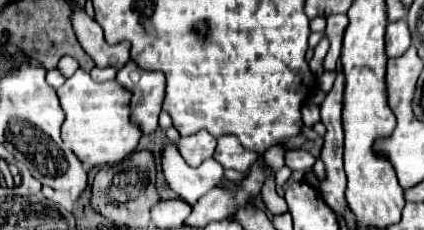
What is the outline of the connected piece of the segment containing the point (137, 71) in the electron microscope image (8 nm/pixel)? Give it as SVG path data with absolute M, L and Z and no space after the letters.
M130 60L122 70L118 70L116 80L132 94L132 124L136 124L142 134L152 134L158 128L158 114L164 100L166 82L162 72L142 70Z

